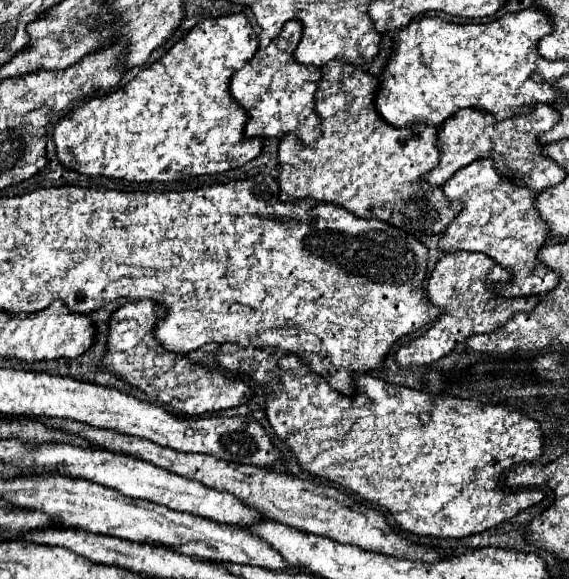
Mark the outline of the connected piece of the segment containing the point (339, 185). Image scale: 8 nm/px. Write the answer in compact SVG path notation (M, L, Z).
M340 59L322 67L322 81L316 91L316 113L322 117L322 135L316 139L316 145L302 145L294 133L282 137L280 191L290 193L290 201L294 201L292 197L310 197L336 203L358 217L376 217L416 237L442 235L464 207L460 201L450 203L444 197L442 187L424 181L426 173L430 173L440 163L438 131L442 125L422 123L418 127L392 127L382 117L378 117L374 107L378 85L378 77Z

